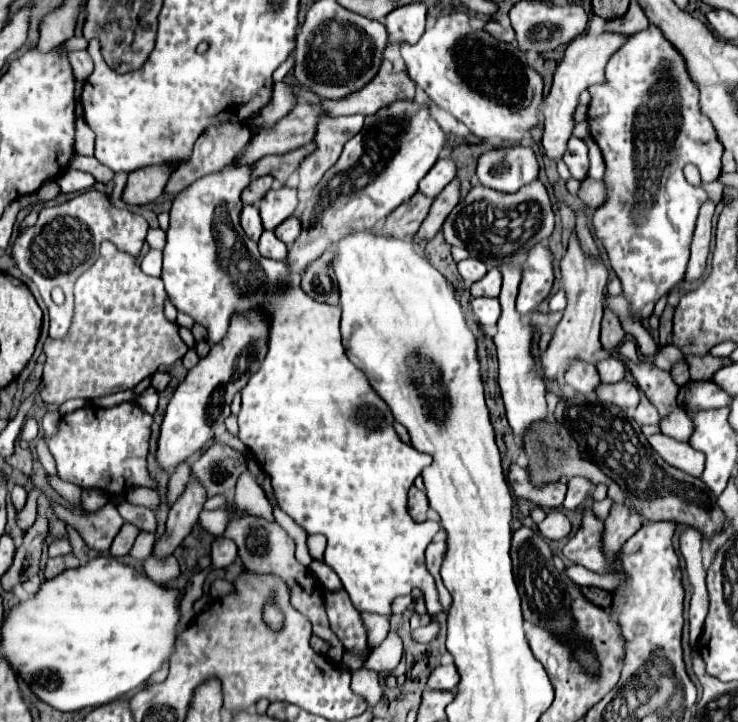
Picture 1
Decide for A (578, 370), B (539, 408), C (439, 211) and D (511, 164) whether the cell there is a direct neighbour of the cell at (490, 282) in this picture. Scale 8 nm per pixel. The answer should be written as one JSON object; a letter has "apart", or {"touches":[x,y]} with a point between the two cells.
{"A":"apart","B":{"touches":[501,282]},"C":"apart","D":"apart"}

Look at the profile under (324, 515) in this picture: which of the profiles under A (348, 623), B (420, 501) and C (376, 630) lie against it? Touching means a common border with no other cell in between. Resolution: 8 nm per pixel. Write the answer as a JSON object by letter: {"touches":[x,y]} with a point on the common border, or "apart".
{"A":{"touches":[350,599]},"B":{"touches":[408,509]},"C":{"touches":[374,612]}}

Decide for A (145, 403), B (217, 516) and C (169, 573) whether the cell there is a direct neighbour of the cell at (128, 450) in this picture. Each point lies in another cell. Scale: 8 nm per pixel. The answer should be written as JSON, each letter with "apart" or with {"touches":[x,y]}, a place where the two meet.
{"A":{"touches":[142,408]},"B":"apart","C":"apart"}

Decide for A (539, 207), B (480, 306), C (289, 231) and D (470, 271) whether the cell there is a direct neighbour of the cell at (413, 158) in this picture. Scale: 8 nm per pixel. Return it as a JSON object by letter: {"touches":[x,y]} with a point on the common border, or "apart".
{"A":"apart","B":"apart","C":{"touches":[299,232]},"D":"apart"}

